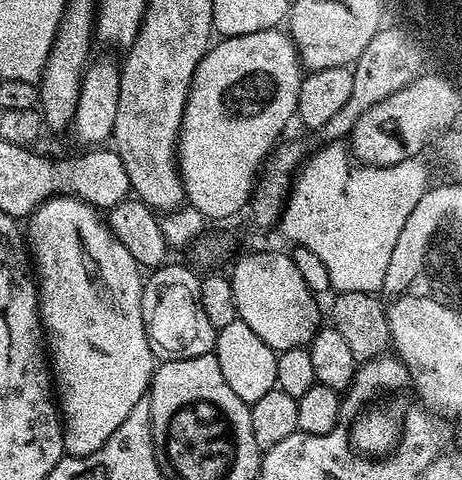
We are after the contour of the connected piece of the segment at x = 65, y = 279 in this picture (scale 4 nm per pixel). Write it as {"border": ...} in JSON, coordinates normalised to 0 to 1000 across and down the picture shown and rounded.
{"border":[[[121,406],[119,413],[102,417],[78,435],[74,448],[65,450],[54,473],[54,504],[63,517],[65,538],[71,542],[74,563],[80,567],[80,604],[84,608],[84,663],[97,692],[97,715],[106,725],[106,765],[115,775],[115,806],[123,817],[123,846],[136,875],[136,935],[145,948],[158,952],[184,952],[193,944],[210,944],[253,902],[253,894],[279,869],[288,844],[305,835],[320,821],[327,802],[327,783],[335,777],[340,750],[335,738],[323,727],[323,710],[314,694],[314,669],[305,656],[305,610],[310,608],[312,567],[301,546],[271,519],[258,496],[232,471],[225,450],[216,446],[197,425],[177,415],[152,406]]]}

